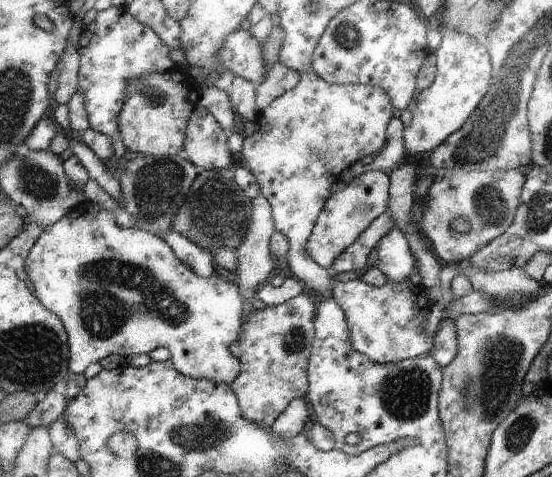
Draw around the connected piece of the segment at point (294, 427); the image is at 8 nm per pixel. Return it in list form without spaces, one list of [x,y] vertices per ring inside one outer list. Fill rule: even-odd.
[[[306,397],[293,399],[289,406],[275,419],[271,428],[279,436],[291,438],[302,432],[310,420],[309,402]]]

